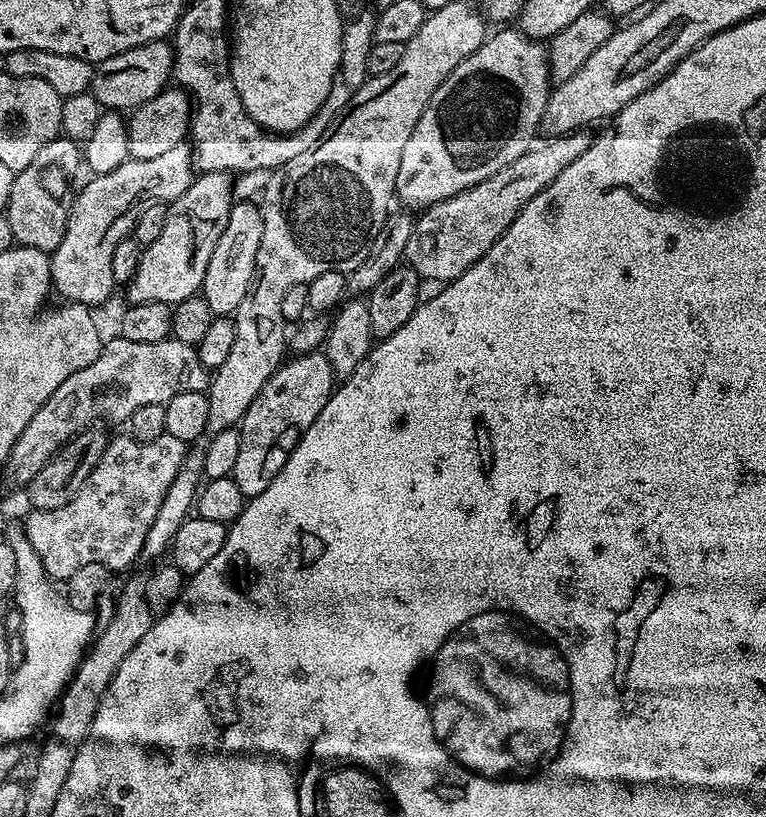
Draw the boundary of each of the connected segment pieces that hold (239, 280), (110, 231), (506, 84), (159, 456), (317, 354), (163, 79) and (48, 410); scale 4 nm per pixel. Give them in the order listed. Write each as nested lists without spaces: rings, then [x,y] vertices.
[[[233,203],[226,230],[222,230],[222,238],[218,238],[214,254],[210,254],[210,266],[206,266],[202,295],[210,306],[213,317],[232,316],[238,310],[242,298],[246,298],[252,288],[252,282],[256,278],[258,246],[262,246],[263,225],[264,213],[255,203]]]
[[[187,143],[179,144],[158,158],[129,158],[122,162],[122,166],[118,166],[118,170],[110,170],[110,174],[101,176],[93,175],[91,179],[81,192],[79,189],[73,195],[66,234],[62,234],[62,242],[50,254],[55,295],[60,295],[61,301],[85,306],[102,304],[113,296],[117,285],[114,282],[114,269],[110,266],[114,262],[114,250],[118,247],[118,242],[129,239],[136,231],[134,210],[148,208],[151,204],[169,205],[182,194],[186,194],[194,179],[194,153]]]
[[[504,26],[496,33],[489,35],[485,39],[482,46],[478,46],[478,50],[474,50],[474,54],[470,58],[466,58],[460,63],[454,71],[447,76],[442,82],[442,86],[438,86],[438,90],[434,90],[434,94],[430,98],[430,102],[426,106],[426,110],[422,110],[422,118],[418,118],[418,122],[414,126],[414,134],[410,134],[406,146],[402,149],[402,163],[398,165],[398,182],[396,183],[396,196],[398,197],[405,209],[423,210],[431,208],[433,204],[442,202],[446,198],[450,198],[454,194],[458,194],[462,190],[466,190],[470,186],[474,186],[478,182],[482,182],[486,178],[490,178],[494,174],[498,174],[498,170],[502,170],[506,166],[510,166],[510,162],[518,162],[518,158],[522,158],[522,154],[526,154],[529,148],[533,147],[534,141],[540,132],[540,123],[542,122],[542,114],[548,105],[548,97],[550,95],[550,79],[548,67],[548,51],[541,41],[533,40],[531,36],[517,30],[512,26]]]
[[[131,434],[123,435],[113,435],[109,439],[102,458],[98,458],[98,466],[94,466],[82,490],[78,490],[78,494],[74,494],[66,506],[58,506],[58,510],[32,510],[28,517],[23,517],[26,538],[30,546],[34,546],[34,554],[38,554],[49,580],[53,582],[67,582],[74,570],[90,562],[116,570],[130,567],[140,556],[142,542],[146,542],[146,534],[158,515],[162,498],[166,498],[166,490],[170,490],[170,482],[174,482],[182,466],[186,444],[167,434],[154,438],[154,442],[138,442]]]
[[[317,350],[285,359],[266,386],[258,390],[258,398],[250,402],[250,410],[246,410],[238,425],[242,446],[238,446],[238,458],[231,474],[232,480],[238,482],[238,490],[242,490],[246,498],[262,494],[262,490],[278,478],[278,470],[286,466],[294,446],[298,446],[310,422],[322,414],[322,406],[326,406],[332,397],[337,380],[323,351]]]
[[[163,39],[134,46],[134,50],[126,50],[122,54],[114,54],[114,58],[101,60],[92,73],[90,96],[93,96],[104,110],[131,110],[142,106],[169,87],[173,79],[173,55],[173,45]]]
[[[119,336],[102,344],[98,358],[82,370],[70,374],[42,406],[26,422],[26,430],[18,434],[14,450],[2,465],[4,484],[8,488],[27,489],[28,483],[54,458],[58,449],[73,440],[79,432],[93,427],[96,420],[123,425],[142,406],[166,405],[170,398],[187,392],[207,393],[210,369],[202,366],[195,347],[171,338],[162,342],[130,342]]]

